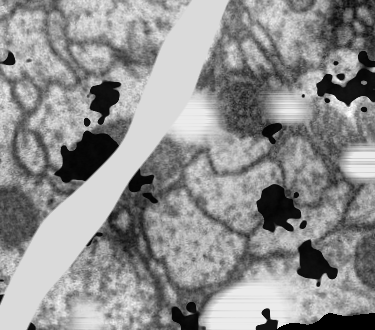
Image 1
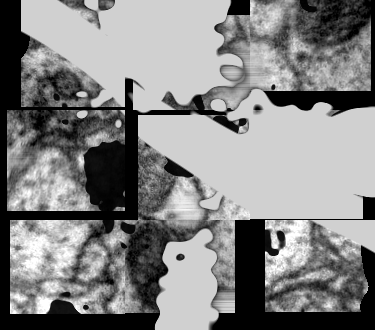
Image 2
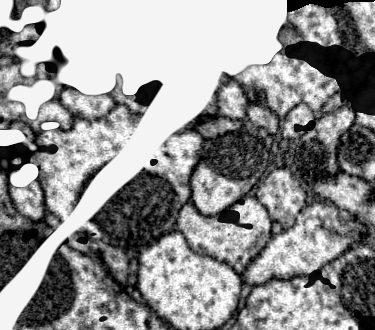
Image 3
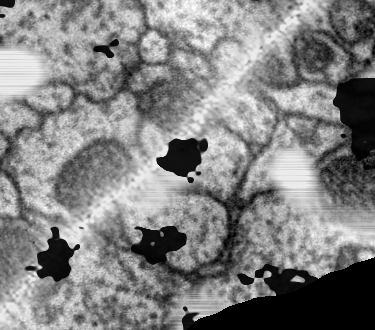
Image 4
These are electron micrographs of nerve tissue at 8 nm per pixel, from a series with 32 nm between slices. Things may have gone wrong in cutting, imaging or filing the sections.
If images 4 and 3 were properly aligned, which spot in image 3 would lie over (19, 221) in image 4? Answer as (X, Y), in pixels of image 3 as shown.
(38, 222)

